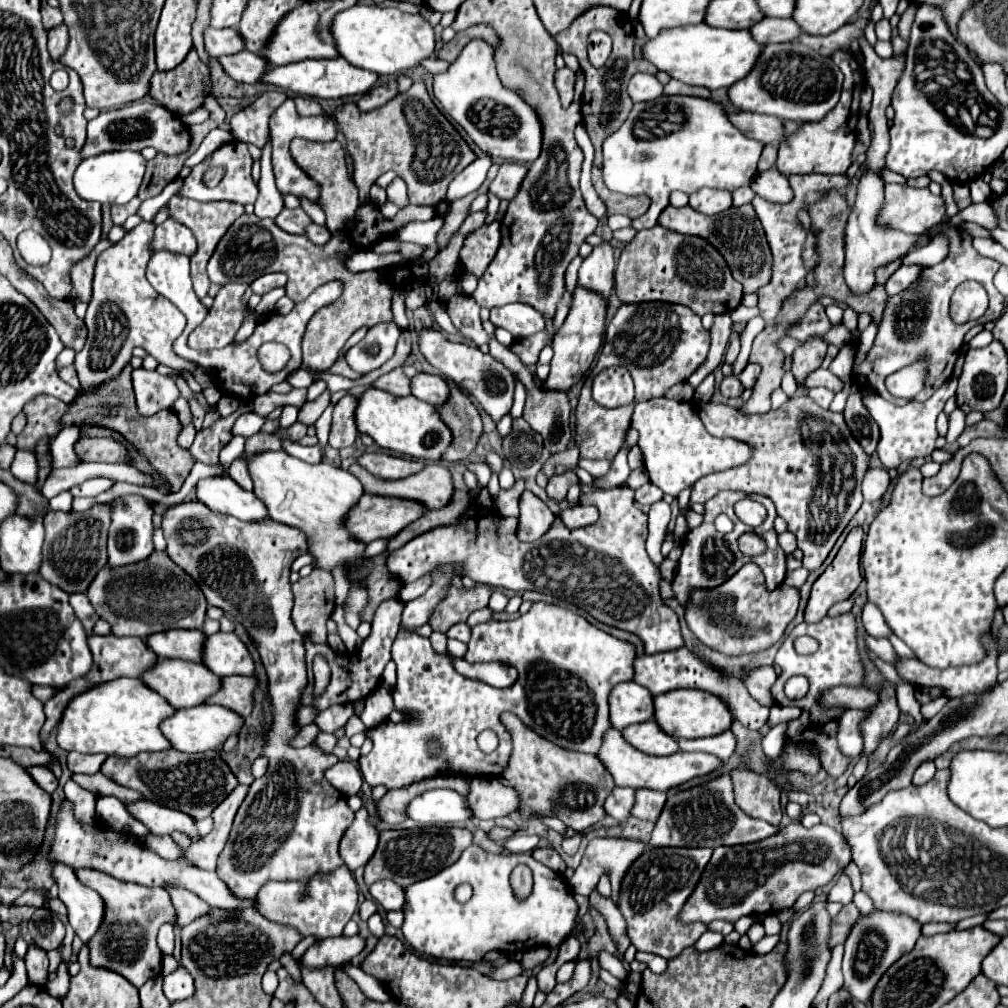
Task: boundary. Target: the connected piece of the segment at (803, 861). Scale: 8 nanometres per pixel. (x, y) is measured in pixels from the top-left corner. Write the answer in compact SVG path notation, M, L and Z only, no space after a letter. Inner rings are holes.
M792 822L760 842L720 846L714 850L702 882L698 882L680 918L682 922L710 924L712 920L736 922L750 914L778 914L784 908L792 908L800 894L826 886L850 860L850 844L840 832L826 824L804 828L800 822Z

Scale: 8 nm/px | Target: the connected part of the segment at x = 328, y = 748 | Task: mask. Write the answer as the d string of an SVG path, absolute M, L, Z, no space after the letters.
M318 732L318 736L314 738L314 744L316 744L318 748L322 748L324 752L332 752L332 748L336 746L336 738L334 738L334 734Z

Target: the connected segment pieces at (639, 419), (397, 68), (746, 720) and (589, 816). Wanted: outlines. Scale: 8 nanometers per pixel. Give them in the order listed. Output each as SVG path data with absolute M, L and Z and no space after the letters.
M668 398L638 402L632 414L632 428L640 432L638 448L642 450L644 468L650 482L656 484L664 494L672 496L678 496L680 490L692 486L698 478L710 472L740 466L752 454L742 442L710 436L698 418L698 408L692 402L676 402Z
M354 4L338 12L330 26L336 50L340 58L356 68L370 70L374 74L404 74L420 60L434 52L434 28L418 14L402 14L396 8L380 8L376 4Z
M684 646L678 650L672 650L672 652L662 652L662 654L654 654L654 656L646 656L646 654L638 656L634 660L634 678L632 680L636 684L648 688L654 696L664 694L668 690L676 690L676 688L700 688L700 690L708 690L716 696L724 696L728 700L736 720L750 730L760 730L768 722L768 708L758 704L754 698L750 698L746 686L738 678L720 674L714 666L700 660Z
M512 712L502 714L502 724L512 736L512 754L508 766L500 774L500 782L518 792L520 806L516 812L520 814L520 820L530 822L556 816L574 832L586 832L590 826L596 826L604 816L602 802L614 788L602 762L598 762L594 754L564 750L554 742L548 742Z

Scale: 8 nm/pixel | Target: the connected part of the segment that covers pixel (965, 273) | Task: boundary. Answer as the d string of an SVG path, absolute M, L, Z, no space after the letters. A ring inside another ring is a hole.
M956 226L936 230L930 238L934 238L938 234L946 234L950 240L948 256L940 264L922 270L922 276L914 288L908 288L906 292L888 298L876 340L864 358L866 362L860 362L854 370L854 378L858 382L862 380L862 384L866 388L876 390L884 400L890 400L894 404L906 404L906 398L896 398L886 390L884 380L890 374L924 358L926 368L928 368L926 382L924 382L924 388L912 400L914 402L928 400L934 394L934 390L952 376L952 368L960 354L958 350L962 348L966 332L970 328L974 328L976 324L986 324L988 320L998 320L1004 309L1004 296L998 294L998 290L993 285L993 278L998 272L1000 264L996 260L980 256L972 246L972 236ZM966 281L977 281L983 284L989 296L990 308L988 308L986 316L982 316L980 320L974 320L972 324L956 324L948 314L948 304L950 304L950 296L956 290L956 286L960 282Z

